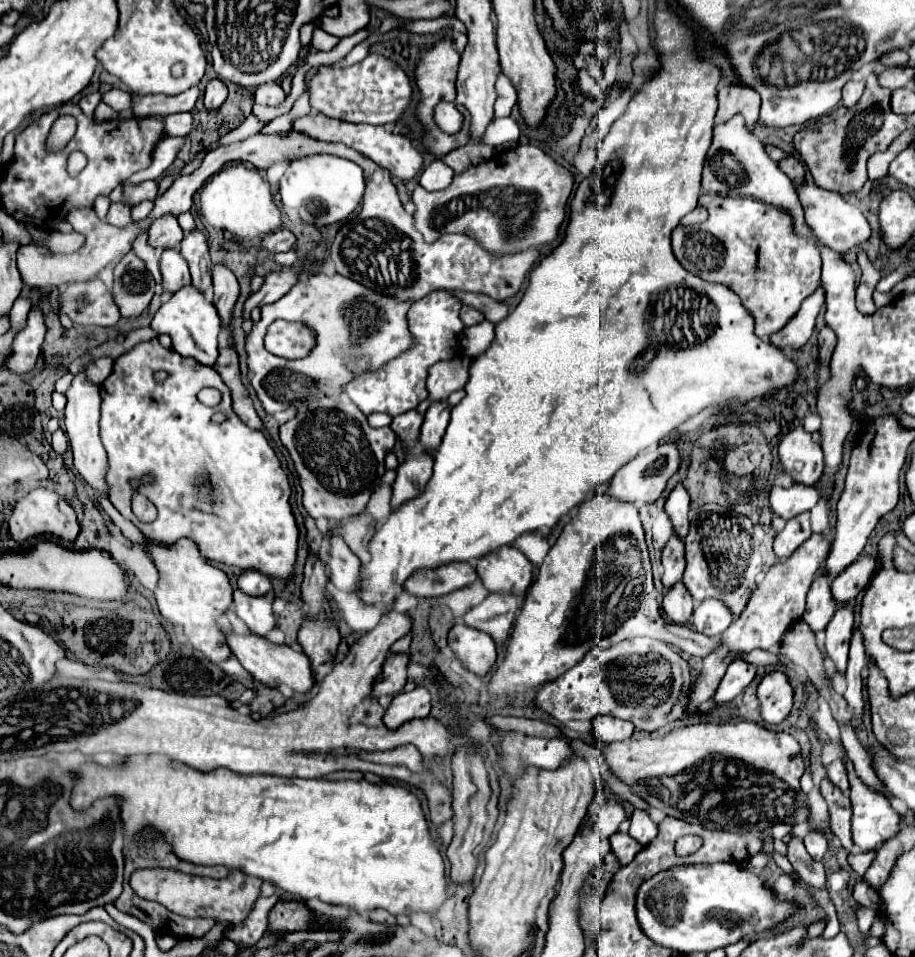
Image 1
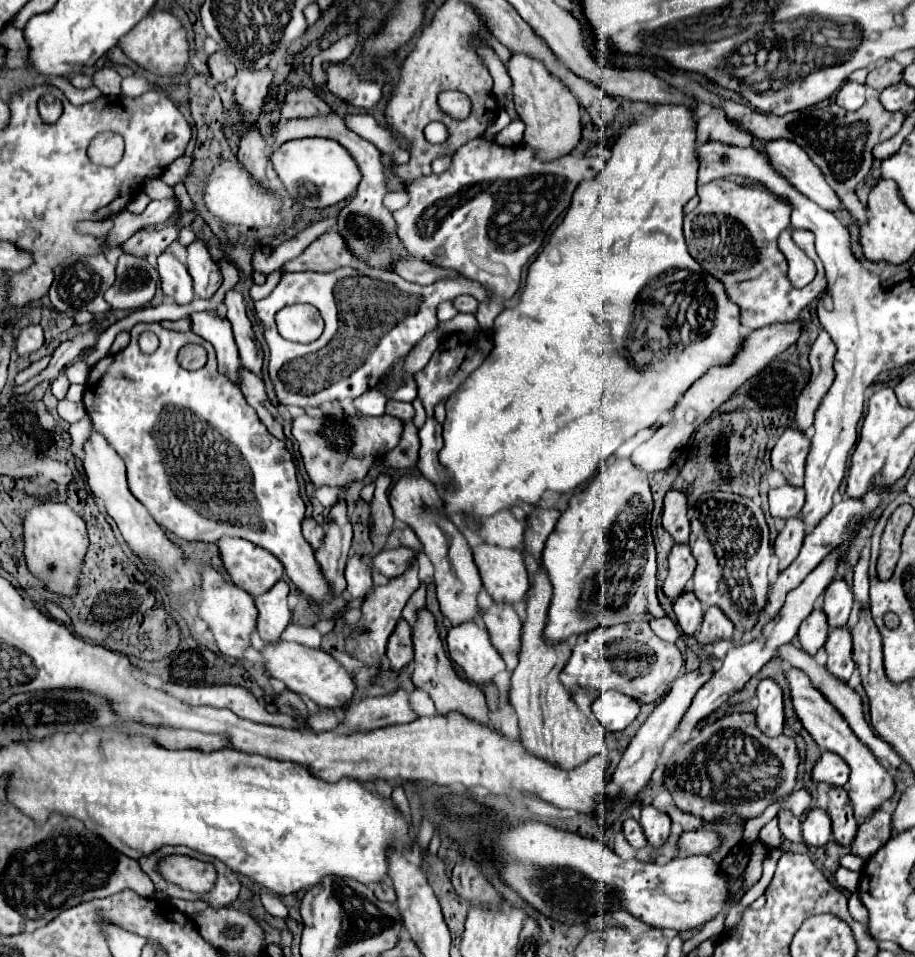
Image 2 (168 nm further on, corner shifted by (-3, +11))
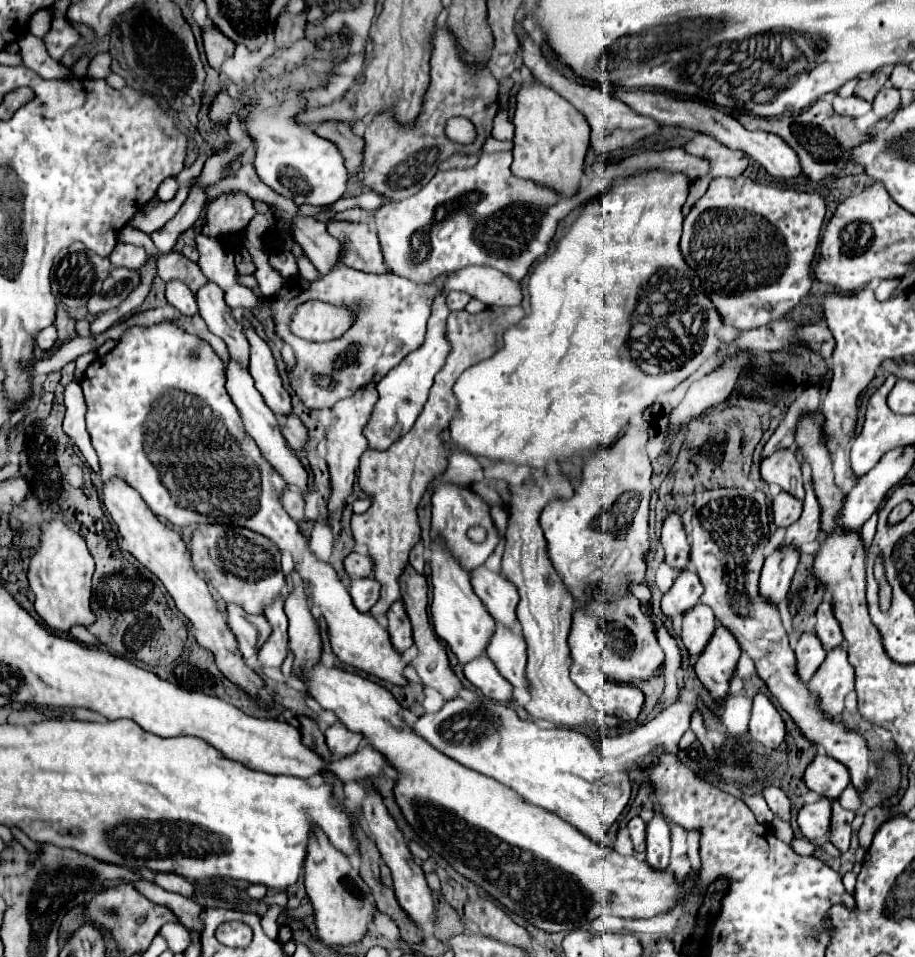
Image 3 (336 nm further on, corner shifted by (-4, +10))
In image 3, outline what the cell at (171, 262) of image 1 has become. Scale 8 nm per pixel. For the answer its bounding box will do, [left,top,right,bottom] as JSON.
[167,281,197,315]

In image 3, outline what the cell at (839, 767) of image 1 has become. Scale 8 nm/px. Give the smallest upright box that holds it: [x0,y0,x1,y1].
[805,755,849,799]

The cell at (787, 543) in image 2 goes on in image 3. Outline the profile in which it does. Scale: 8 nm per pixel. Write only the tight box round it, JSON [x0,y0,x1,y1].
[759,549,797,607]

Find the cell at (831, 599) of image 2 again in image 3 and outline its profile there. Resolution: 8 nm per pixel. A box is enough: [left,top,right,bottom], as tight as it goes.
[817,599,843,651]

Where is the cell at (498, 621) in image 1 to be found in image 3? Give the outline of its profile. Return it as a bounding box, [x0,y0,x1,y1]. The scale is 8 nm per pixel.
[487,625,531,705]

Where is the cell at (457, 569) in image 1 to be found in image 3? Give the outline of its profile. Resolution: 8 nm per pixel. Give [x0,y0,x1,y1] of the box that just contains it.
[343,551,373,577]

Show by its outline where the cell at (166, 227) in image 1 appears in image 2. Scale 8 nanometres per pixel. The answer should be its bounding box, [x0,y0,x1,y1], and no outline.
[122,224,178,256]

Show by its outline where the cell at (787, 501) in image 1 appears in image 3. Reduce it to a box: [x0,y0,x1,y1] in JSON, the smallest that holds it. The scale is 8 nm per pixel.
[771,491,803,527]

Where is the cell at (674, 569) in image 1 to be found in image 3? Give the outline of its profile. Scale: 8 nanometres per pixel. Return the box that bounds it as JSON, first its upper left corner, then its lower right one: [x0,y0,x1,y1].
[661,569,703,619]

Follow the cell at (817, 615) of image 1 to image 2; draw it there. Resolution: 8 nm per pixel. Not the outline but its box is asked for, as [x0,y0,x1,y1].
[800,608,828,654]

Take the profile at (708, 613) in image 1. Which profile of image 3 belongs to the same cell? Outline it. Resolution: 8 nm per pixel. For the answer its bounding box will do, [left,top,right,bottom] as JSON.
[693,625,741,703]

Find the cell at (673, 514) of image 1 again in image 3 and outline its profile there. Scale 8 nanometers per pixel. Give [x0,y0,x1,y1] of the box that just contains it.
[659,513,689,571]

